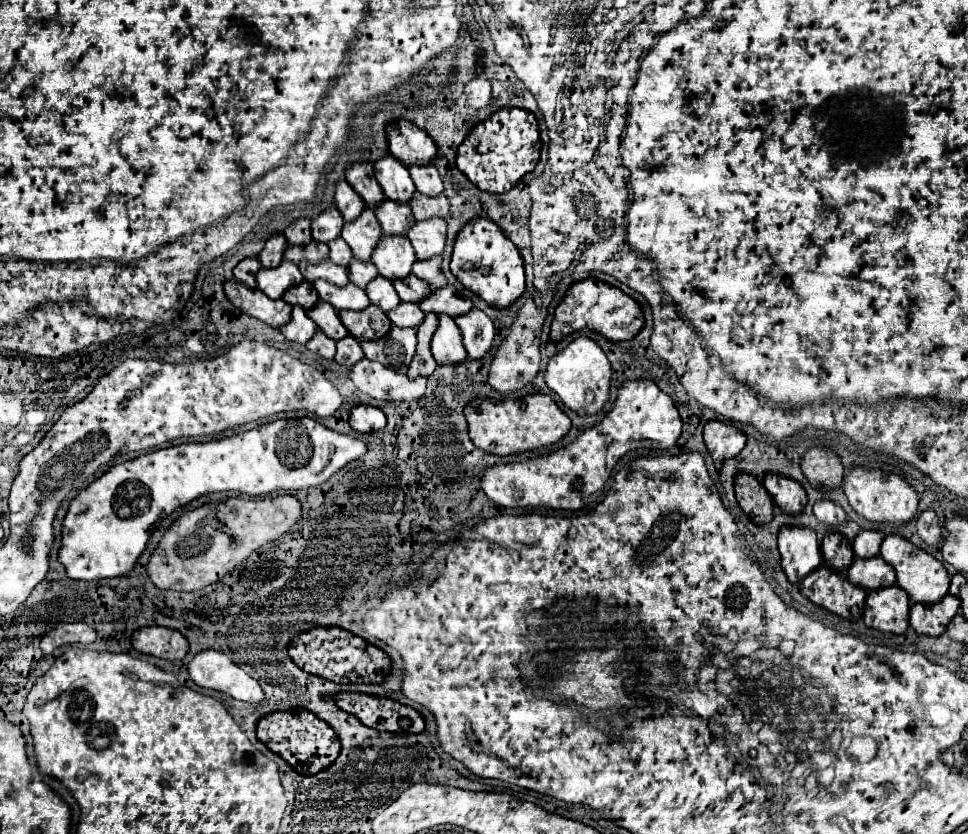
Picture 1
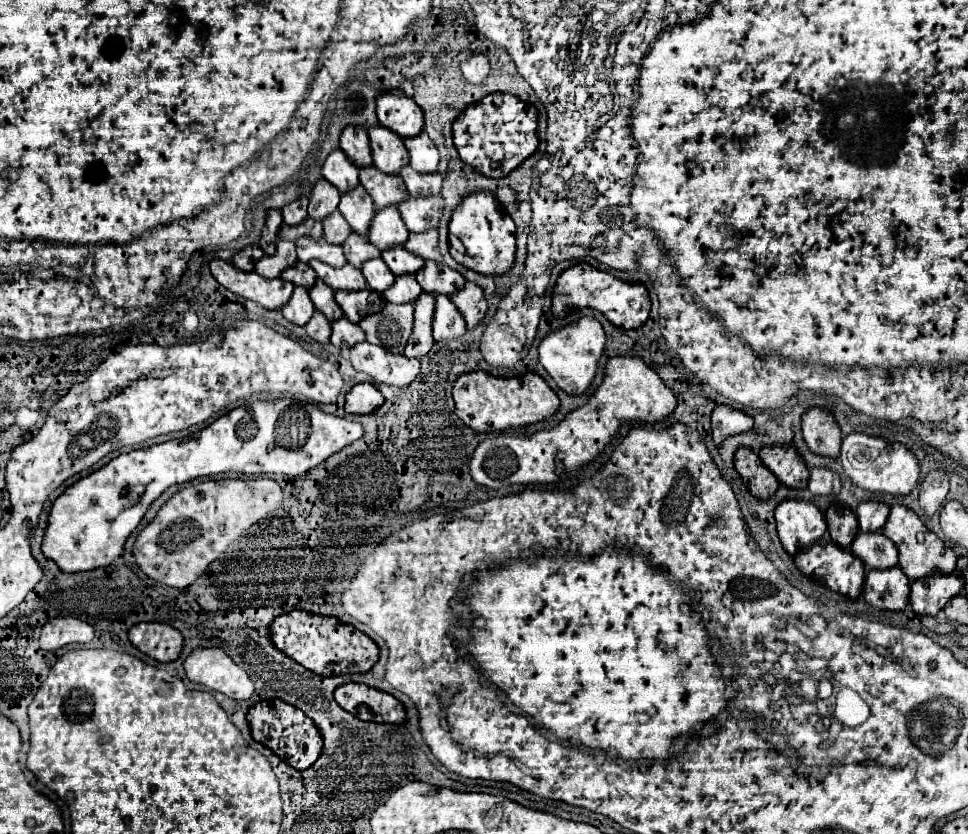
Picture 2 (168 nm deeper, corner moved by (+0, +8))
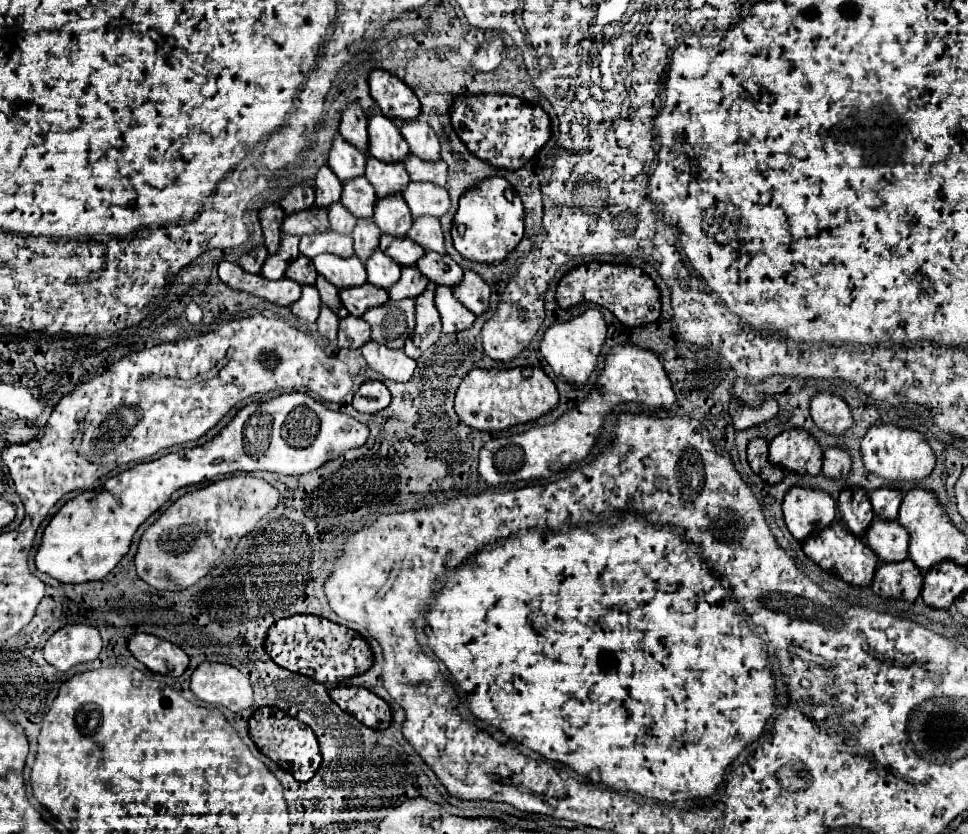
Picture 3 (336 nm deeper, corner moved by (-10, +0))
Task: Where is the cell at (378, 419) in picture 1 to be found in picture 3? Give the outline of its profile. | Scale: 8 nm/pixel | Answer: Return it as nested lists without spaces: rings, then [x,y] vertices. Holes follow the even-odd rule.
[[[366,380],[354,394],[354,400],[352,400],[352,406],[358,410],[358,412],[368,412],[368,414],[374,414],[382,408],[386,408],[390,404],[390,392],[388,388],[378,382],[378,380]]]

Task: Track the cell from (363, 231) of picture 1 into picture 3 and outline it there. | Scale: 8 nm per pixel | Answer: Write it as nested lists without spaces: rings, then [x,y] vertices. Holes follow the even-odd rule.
[[[366,176],[352,178],[352,180],[348,180],[348,182],[342,184],[340,202],[342,202],[356,218],[372,216],[372,212],[374,212],[374,202],[376,202],[376,192],[374,192],[374,188],[368,184]]]

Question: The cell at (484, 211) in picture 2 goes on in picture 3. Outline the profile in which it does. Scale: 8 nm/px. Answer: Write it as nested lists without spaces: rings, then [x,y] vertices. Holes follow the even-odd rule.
[[[492,176],[476,182],[468,188],[458,202],[458,212],[452,220],[452,240],[454,248],[468,260],[498,264],[508,252],[512,252],[524,236],[524,206],[514,190],[512,200],[506,198],[510,182],[502,176]]]

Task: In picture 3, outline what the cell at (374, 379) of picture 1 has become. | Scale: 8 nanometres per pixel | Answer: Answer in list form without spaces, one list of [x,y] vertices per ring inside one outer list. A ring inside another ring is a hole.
[[[368,340],[362,346],[362,356],[372,370],[384,374],[394,382],[408,382],[416,370],[416,362],[404,354],[404,350],[392,350],[386,344]]]

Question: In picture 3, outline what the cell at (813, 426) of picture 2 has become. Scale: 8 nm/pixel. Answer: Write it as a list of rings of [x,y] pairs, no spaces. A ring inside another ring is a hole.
[[[816,394],[810,400],[810,414],[816,426],[828,434],[840,436],[852,426],[850,408],[838,394]]]

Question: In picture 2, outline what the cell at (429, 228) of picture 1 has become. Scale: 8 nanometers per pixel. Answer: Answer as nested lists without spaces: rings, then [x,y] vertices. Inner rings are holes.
[[[416,196],[408,198],[398,206],[400,216],[406,224],[406,228],[414,234],[428,232],[432,228],[438,228],[442,210],[444,210],[444,200],[442,196]]]

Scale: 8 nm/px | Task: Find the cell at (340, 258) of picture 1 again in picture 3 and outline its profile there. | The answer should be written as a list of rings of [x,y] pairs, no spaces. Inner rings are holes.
[[[342,202],[328,206],[328,218],[330,218],[330,230],[340,234],[352,234],[356,218],[342,206]]]

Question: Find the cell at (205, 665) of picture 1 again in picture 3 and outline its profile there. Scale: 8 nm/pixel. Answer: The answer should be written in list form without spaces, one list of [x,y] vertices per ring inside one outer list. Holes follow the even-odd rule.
[[[202,662],[190,678],[190,690],[208,704],[222,704],[232,712],[240,712],[252,706],[252,684],[240,670],[220,664]]]

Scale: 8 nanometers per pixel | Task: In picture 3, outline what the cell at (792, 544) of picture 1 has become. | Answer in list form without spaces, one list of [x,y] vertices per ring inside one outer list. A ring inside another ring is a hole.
[[[792,486],[784,496],[782,510],[788,530],[800,542],[836,518],[834,498],[820,488]]]

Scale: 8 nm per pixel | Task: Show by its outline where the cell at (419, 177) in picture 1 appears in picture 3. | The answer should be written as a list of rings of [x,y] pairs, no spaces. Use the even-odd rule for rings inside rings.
[[[416,118],[416,120],[402,120],[400,132],[404,140],[408,142],[412,154],[424,158],[424,160],[438,160],[440,158],[440,142],[428,122]]]

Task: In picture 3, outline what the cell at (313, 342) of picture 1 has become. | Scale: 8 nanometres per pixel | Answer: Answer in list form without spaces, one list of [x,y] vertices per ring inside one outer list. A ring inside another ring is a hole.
[[[322,304],[322,310],[320,310],[320,316],[316,320],[316,328],[318,328],[320,336],[328,338],[330,342],[336,340],[336,334],[338,334],[338,316],[330,308],[326,308],[324,304]]]

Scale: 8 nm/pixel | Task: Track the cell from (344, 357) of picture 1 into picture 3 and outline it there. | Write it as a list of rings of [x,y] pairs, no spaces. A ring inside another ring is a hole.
[[[346,316],[338,322],[338,344],[340,348],[362,348],[370,338],[368,322],[356,316]]]

